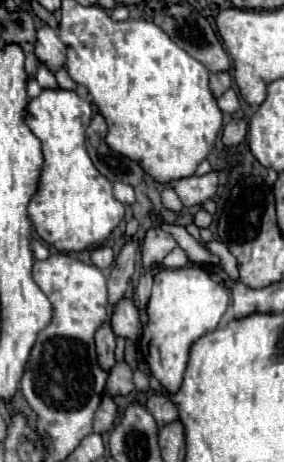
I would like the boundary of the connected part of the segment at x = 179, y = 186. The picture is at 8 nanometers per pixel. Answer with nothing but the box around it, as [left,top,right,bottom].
[172,172,218,206]

